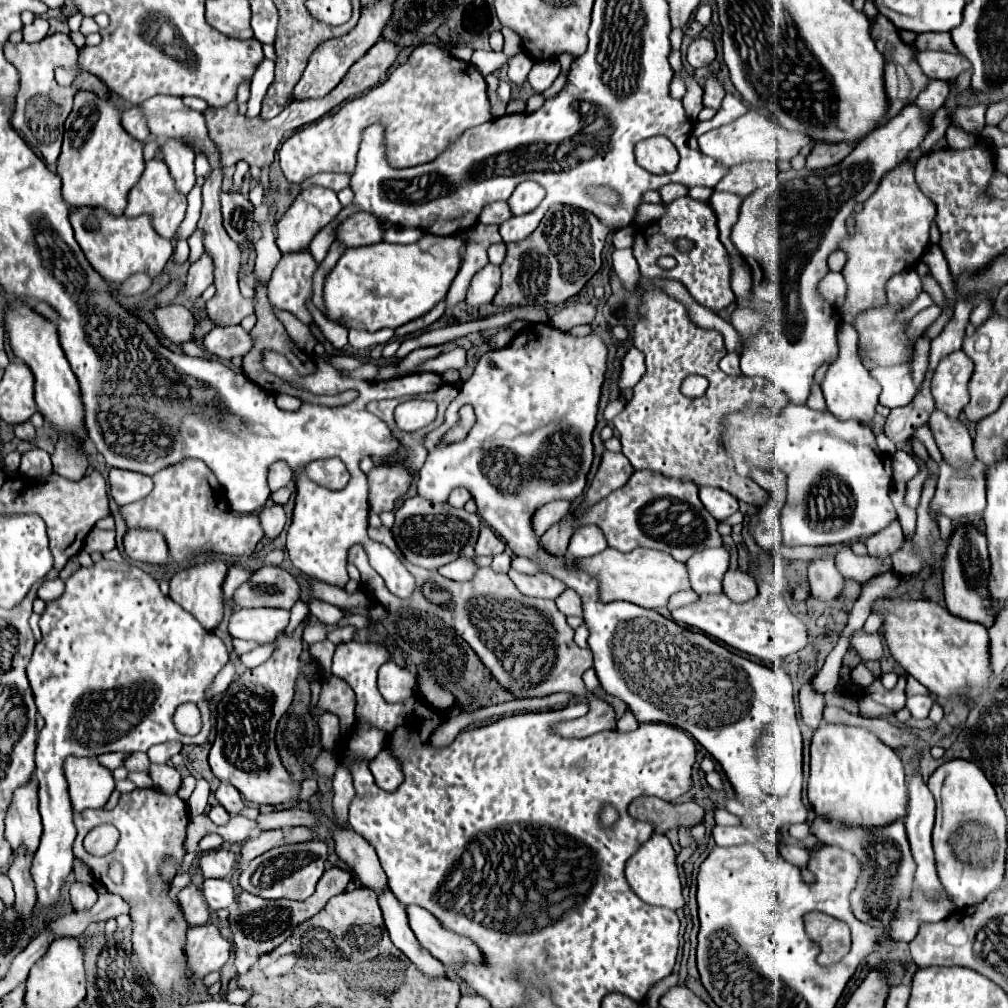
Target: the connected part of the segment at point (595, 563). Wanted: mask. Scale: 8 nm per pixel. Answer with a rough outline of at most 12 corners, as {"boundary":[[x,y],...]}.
{"boundary":[[608,547],[578,559],[604,603],[658,611],[690,589],[686,563]]}

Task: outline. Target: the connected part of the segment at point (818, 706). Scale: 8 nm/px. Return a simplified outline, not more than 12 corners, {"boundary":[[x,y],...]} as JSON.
{"boundary":[[810,683],[800,689],[800,719],[810,729],[822,721],[824,695]]}

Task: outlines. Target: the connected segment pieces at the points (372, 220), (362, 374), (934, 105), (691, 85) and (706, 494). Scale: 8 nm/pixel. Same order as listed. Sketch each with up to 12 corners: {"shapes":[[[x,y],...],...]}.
{"shapes":[[[356,213],[336,229],[346,247],[380,243],[386,227]],[[372,363],[362,365],[350,375],[358,379],[374,379],[378,367]],[[930,81],[916,105],[924,115],[944,105],[946,81]],[[684,73],[688,93],[682,99],[686,115],[696,121],[702,105],[702,87]],[[702,487],[700,501],[716,521],[738,511],[738,499]]]}

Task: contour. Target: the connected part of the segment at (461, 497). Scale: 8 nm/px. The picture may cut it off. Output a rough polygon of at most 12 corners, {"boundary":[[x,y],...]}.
{"boundary":[[454,489],[448,497],[452,507],[464,507],[468,489]]}

